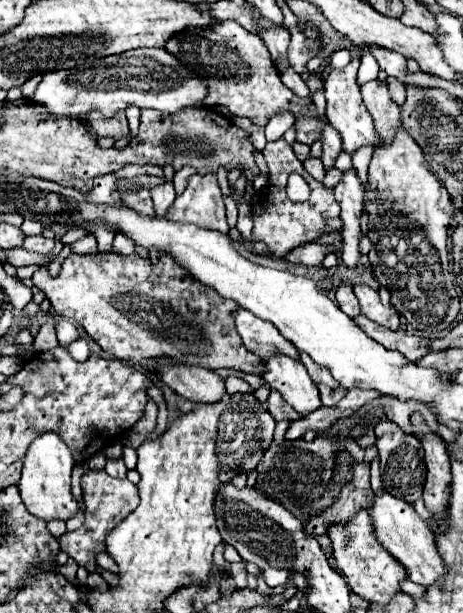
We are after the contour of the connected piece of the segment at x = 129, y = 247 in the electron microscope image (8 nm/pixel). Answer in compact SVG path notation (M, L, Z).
M117 232L115 240L113 240L113 252L117 252L117 254L133 254L135 244L133 244L133 240L127 240L127 236L121 236L121 232Z

